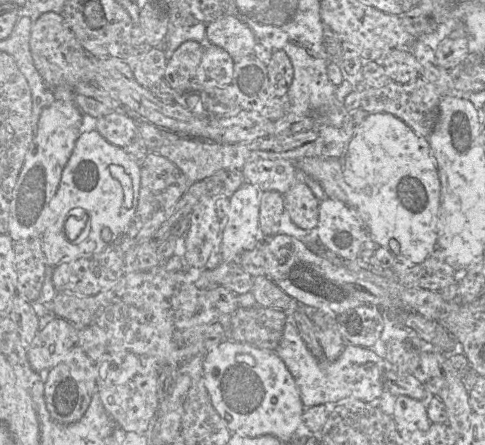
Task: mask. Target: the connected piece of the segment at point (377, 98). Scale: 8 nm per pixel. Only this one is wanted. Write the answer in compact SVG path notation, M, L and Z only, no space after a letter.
M422 77L410 84L398 84L391 81L380 88L371 86L363 79L355 85L354 90L360 95L361 108L364 111L367 113L385 112L393 114L421 137L428 138L437 124L442 96L433 84Z

